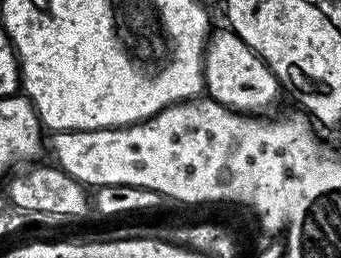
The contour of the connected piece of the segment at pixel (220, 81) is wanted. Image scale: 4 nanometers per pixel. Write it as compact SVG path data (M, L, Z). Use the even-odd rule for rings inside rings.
M228 27L208 38L203 54L204 88L208 96L236 113L261 115L277 101L279 82L261 56Z

